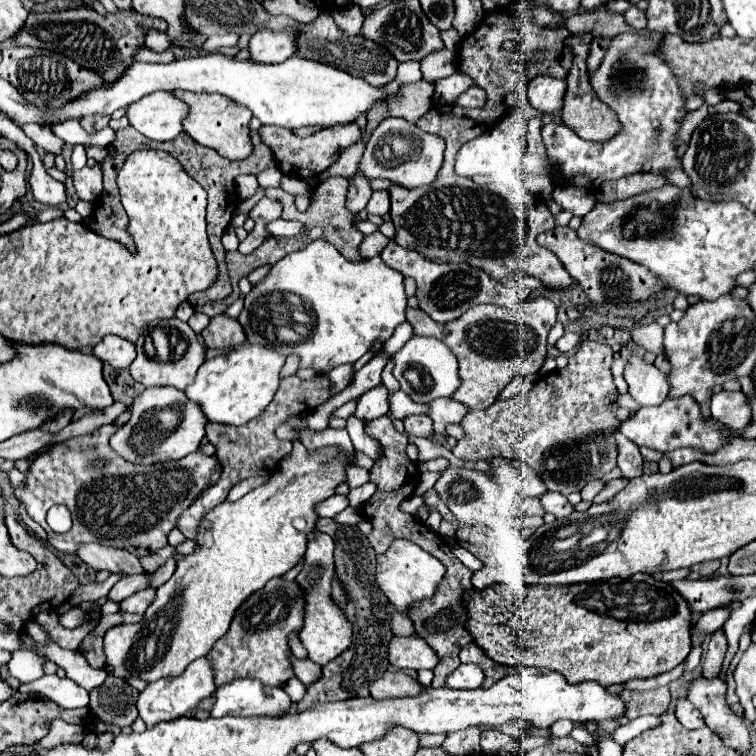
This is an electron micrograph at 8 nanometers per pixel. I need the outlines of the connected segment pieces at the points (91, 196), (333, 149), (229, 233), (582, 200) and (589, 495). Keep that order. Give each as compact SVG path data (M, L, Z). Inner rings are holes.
M85 166L81 170L73 172L73 184L77 190L77 196L81 200L97 200L103 192L103 184L101 184L101 166Z
M349 122L349 124L333 126L333 128L327 128L327 130L319 130L311 136L307 136L307 138L297 136L293 130L287 130L287 128L265 128L265 126L259 128L259 134L261 134L261 140L271 148L271 152L275 156L275 162L279 164L279 170L285 176L305 180L305 178L313 178L315 174L319 176L329 164L335 162L341 148L351 146L353 142L359 140L361 132L359 132L359 126L355 122Z
M227 226L221 242L223 242L223 248L225 248L227 252L229 252L229 250L237 250L239 240L237 240L237 236L235 236L235 228L233 228L233 226Z
M555 186L553 200L563 212L571 212L573 216L585 216L593 208L593 202L597 202L593 192L569 186Z
M593 480L593 482L585 484L583 490L581 490L581 500L583 500L583 502L591 502L591 500L601 492L603 486L605 486L605 482L601 482L601 480Z

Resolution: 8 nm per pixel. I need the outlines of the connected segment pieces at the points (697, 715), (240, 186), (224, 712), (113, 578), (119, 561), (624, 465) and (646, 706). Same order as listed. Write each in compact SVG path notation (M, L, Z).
M685 698L679 700L677 704L677 720L685 726L685 728L703 728L705 726L705 718L701 716L701 712L697 708L693 708L693 704L689 704Z
M249 174L249 176L237 176L237 178L235 178L235 186L237 186L237 194L239 194L241 200L251 198L251 196L257 192L257 188L259 188L257 178L251 176L251 174Z
M239 678L219 686L213 694L213 718L223 716L277 716L289 710L291 700L283 688L269 688L253 678Z
M111 574L111 576L109 576L105 582L101 582L101 584L93 582L93 584L79 586L77 592L71 596L71 604L73 604L73 606L79 606L83 600L99 600L99 598L107 596L109 590L113 588L113 584L115 584L119 578L123 578L123 574Z
M79 544L77 556L93 570L109 570L109 572L123 572L123 574L143 572L137 556L113 546Z
M618 431L613 433L615 442L617 442L617 450L619 450L619 456L617 456L617 466L621 468L623 472L623 478L631 480L635 476L641 476L643 474L643 458L639 454L639 448L625 440L625 436L621 436Z
M667 686L657 688L657 690L649 690L649 692L623 690L623 692L619 692L619 698L625 702L625 716L629 720L633 720L641 714L661 716L663 712L667 712L669 702L671 702Z

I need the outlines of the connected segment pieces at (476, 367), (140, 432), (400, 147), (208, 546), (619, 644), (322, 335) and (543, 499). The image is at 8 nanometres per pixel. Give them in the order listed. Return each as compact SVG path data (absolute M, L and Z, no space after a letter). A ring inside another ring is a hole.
M543 296L533 298L533 302L521 302L513 308L477 304L461 318L447 324L437 324L419 308L407 308L407 322L413 326L413 334L441 340L459 360L459 374L463 384L453 394L453 400L465 404L471 410L489 408L501 390L511 382L511 378L539 372L547 356L547 334L557 322L555 318L557 306Z
M151 386L145 388L141 394L137 394L131 402L129 410L129 420L111 436L109 444L111 448L123 458L133 464L157 464L157 462L167 462L167 460L179 460L191 452L195 452L201 444L201 438L205 436L205 416L201 416L201 408L187 400L185 392L169 386Z
M403 118L383 120L365 144L363 156L357 164L357 174L363 178L385 178L403 188L417 188L431 184L443 162L445 142L431 132L423 132Z
M295 438L291 456L279 464L267 484L251 490L237 502L223 502L209 510L201 522L195 552L177 560L173 576L157 588L157 598L143 614L143 620L137 624L119 624L105 632L105 672L119 678L135 676L145 682L157 682L163 678L181 676L187 664L205 656L213 644L227 634L233 612L239 608L241 600L245 600L257 588L263 588L263 584L273 576L283 576L303 558L307 534L315 528L317 520L313 506L335 494L335 486L345 482L345 466L349 462L351 458L339 460L339 456L311 456L301 440Z
M633 574L629 578L609 578L609 580L601 580L601 582L587 582L587 584L571 584L571 586L545 586L545 588L527 588L527 596L525 600L519 600L519 604L513 606L505 606L503 598L507 598L507 586L501 584L493 584L489 588L485 588L483 592L467 592L465 600L467 600L467 608L469 608L469 632L473 634L473 640L483 648L483 652L489 654L491 660L499 662L499 664L507 664L507 666L535 666L535 668L543 668L543 670L555 670L561 672L569 684L577 684L577 682L585 682L585 680L595 680L601 686L611 686L611 684L623 684L627 680L633 678L653 678L659 676L663 672L669 672L673 668L677 668L679 664L685 662L685 658L691 652L691 608L689 602L667 582L655 580L653 576L645 576L645 574Z
M313 242L305 250L293 252L275 262L269 274L251 288L245 296L245 306L239 314L239 324L249 344L269 346L283 356L297 354L299 368L313 368L317 374L327 374L339 364L353 364L365 356L375 342L391 338L393 330L405 322L407 296L403 292L403 274L385 266L379 256L361 262L345 260L329 242ZM291 326L299 332L299 342L287 344L277 340L277 330Z
M545 492L539 496L539 502L545 508L545 512L551 512L557 520L561 520L561 518L569 516L569 512L573 512L573 506L559 492Z

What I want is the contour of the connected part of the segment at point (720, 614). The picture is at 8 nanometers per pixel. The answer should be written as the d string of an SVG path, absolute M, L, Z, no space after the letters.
M716 608L702 613L696 628L704 634L711 634L721 628L729 617L730 610L727 608Z

